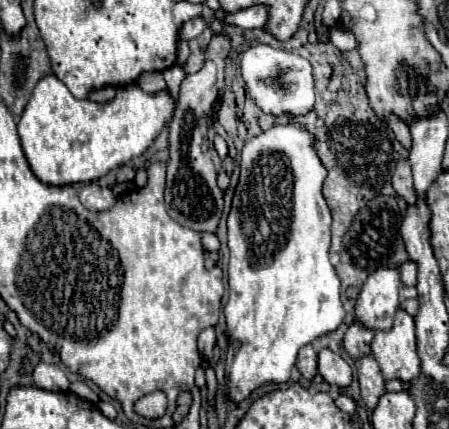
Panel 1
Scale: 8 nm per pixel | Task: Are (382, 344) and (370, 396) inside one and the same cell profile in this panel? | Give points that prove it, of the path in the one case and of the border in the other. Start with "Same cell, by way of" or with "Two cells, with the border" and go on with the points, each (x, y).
Two cells, with the border (372, 356), (375, 358), (375, 361), (377, 361), (377, 363), (379, 364), (382, 376), (384, 377), (384, 380), (386, 382)

